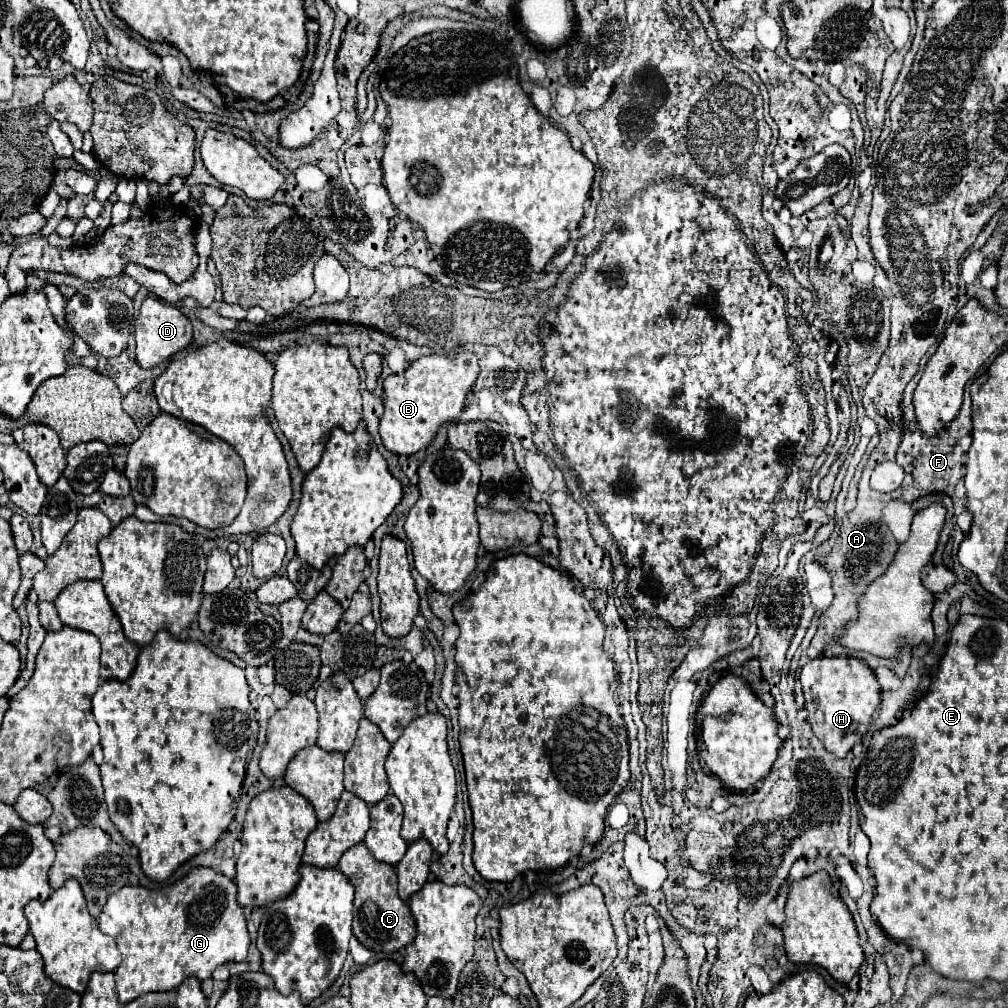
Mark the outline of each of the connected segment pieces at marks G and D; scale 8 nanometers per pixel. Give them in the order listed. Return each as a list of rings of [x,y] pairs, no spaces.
[[[194,867],[188,875],[170,885],[168,891],[124,885],[120,891],[110,895],[98,917],[98,925],[102,933],[114,939],[122,953],[122,963],[114,971],[120,1003],[128,1003],[148,991],[172,991],[190,975],[204,981],[218,965],[228,961],[244,961],[250,947],[250,935],[242,907],[236,903],[236,889],[236,881],[224,873],[218,873],[210,867]]]
[[[150,293],[146,295],[140,307],[140,315],[134,325],[134,339],[136,339],[136,363],[142,369],[152,369],[192,343],[192,323],[178,307]]]

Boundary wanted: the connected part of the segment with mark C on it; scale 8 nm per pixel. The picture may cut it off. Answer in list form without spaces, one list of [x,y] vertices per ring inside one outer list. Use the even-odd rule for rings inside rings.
[[[358,843],[342,855],[338,869],[356,887],[354,921],[352,921],[352,929],[354,929],[356,939],[362,945],[366,945],[368,949],[382,951],[382,953],[394,953],[400,947],[406,947],[416,935],[416,921],[410,913],[410,907],[406,905],[406,901],[400,899],[398,891],[396,891],[394,867],[374,859],[374,855],[368,851],[368,847],[364,843]]]

